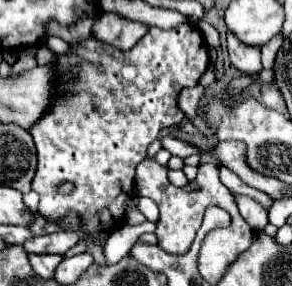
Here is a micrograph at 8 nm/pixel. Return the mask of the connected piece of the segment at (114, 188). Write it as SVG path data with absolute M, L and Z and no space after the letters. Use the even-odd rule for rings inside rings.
M184 22L172 30L160 30L152 26L144 34L144 38L128 52L120 52L108 44L98 42L92 36L86 38L80 46L72 46L72 50L72 54L58 56L56 62L58 86L62 88L54 108L46 112L44 118L40 118L30 130L38 148L38 170L32 182L32 190L40 194L38 214L44 220L60 224L68 214L76 212L92 240L102 240L108 238L110 232L120 226L120 220L124 220L126 216L126 202L134 196L134 170L146 158L150 142L162 128L182 122L184 112L178 106L180 90L196 86L200 76L206 72L210 64L208 46L198 26ZM64 182L70 182L74 186L70 194L58 190Z

